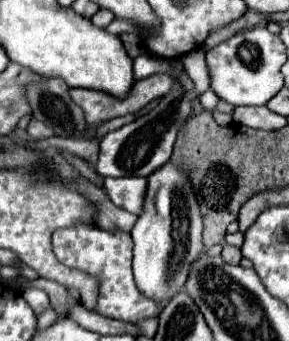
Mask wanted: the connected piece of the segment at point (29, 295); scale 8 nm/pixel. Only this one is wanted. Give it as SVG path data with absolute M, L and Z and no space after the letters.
M28 289L22 293L22 297L28 301L28 305L34 309L36 315L42 315L50 307L48 297L44 297L44 291L40 291L40 289Z

